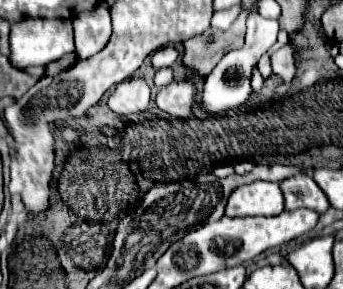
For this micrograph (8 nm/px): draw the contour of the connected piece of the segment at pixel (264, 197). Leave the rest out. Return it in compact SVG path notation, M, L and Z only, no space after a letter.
M256 180L236 188L226 204L226 216L276 216L284 210L284 198L274 182Z

